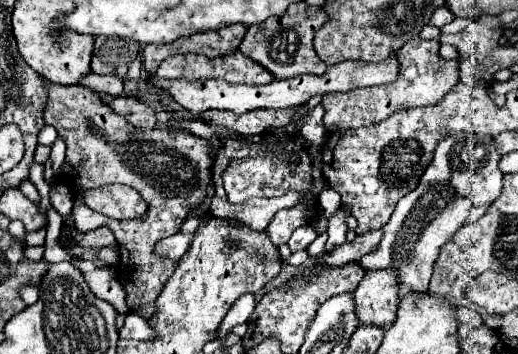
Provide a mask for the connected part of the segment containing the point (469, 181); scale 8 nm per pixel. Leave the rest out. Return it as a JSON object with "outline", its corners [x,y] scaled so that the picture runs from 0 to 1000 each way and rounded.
{"outline":[[[888,376],[861,387],[853,404],[846,404],[842,432],[819,494],[811,500],[803,534],[792,551],[780,551],[776,568],[768,568],[764,596],[757,602],[753,624],[737,641],[737,681],[726,698],[726,709],[703,720],[695,732],[695,749],[703,760],[761,760],[768,788],[768,839],[772,850],[795,828],[822,828],[826,799],[834,782],[834,749],[849,720],[849,698],[861,692],[876,658],[907,619],[907,590],[923,585],[931,590],[931,607],[938,602],[938,585],[965,551],[969,523],[969,489],[961,477],[965,432],[954,415],[954,398],[946,381],[923,381],[923,376]]]}

